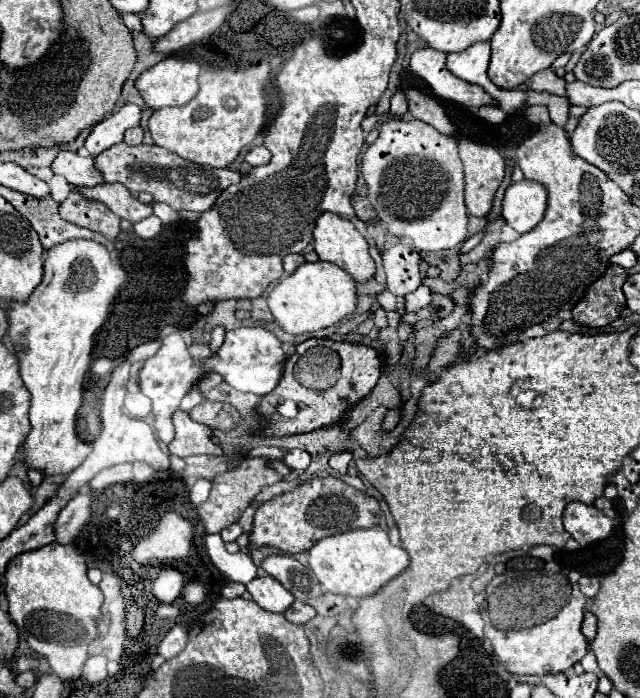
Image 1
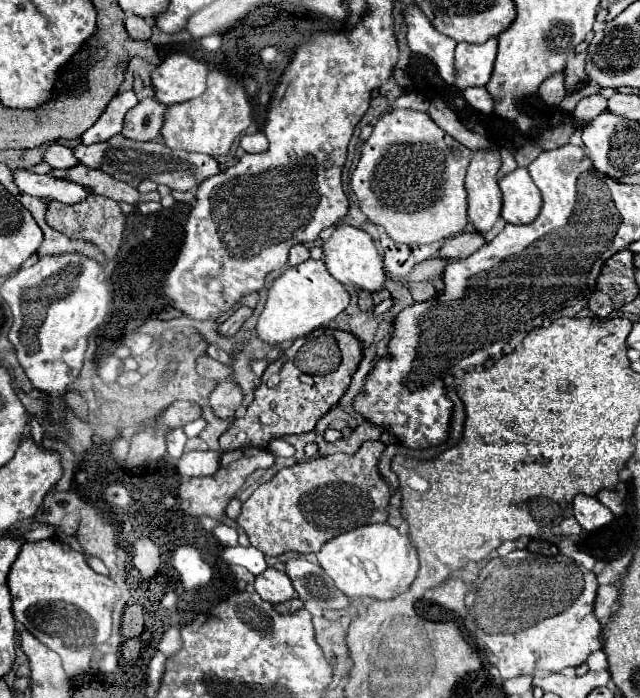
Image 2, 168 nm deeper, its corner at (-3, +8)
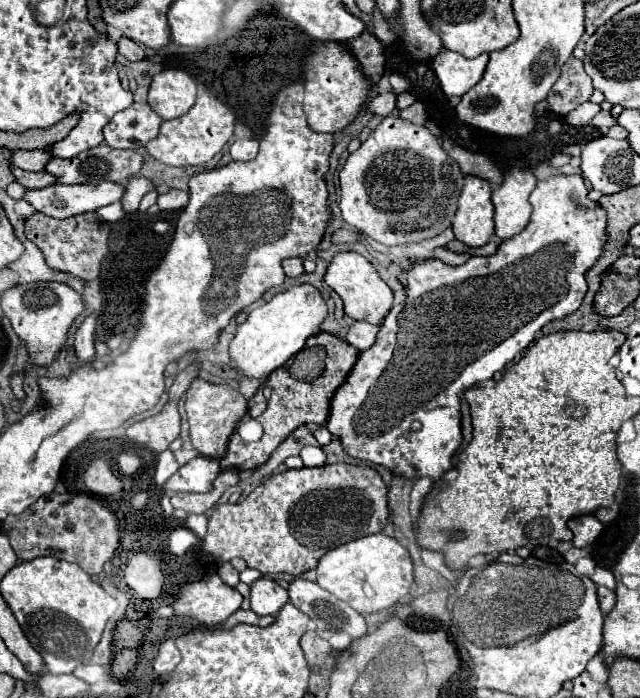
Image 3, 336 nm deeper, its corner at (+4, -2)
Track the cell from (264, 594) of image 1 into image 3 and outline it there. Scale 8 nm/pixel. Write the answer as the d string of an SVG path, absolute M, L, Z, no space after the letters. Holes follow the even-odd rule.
M258 578L250 586L250 606L258 616L276 616L288 602L288 592L270 578Z

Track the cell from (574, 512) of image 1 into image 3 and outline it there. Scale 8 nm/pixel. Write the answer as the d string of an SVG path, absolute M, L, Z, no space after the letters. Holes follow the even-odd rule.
M588 514L588 516L572 518L568 522L568 528L574 532L574 540L572 540L574 546L584 548L584 546L592 544L598 538L598 534L602 532L602 522L596 516Z

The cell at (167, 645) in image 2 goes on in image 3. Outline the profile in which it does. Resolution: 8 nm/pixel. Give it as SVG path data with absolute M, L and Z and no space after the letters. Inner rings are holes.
M172 638L164 640L160 644L160 652L154 660L154 672L156 674L168 674L178 666L178 662L180 662L180 650L176 648L174 640Z

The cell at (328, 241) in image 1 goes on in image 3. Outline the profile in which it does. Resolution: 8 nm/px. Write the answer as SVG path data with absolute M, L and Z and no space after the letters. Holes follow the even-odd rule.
M356 252L336 254L326 270L324 280L342 298L344 316L348 316L352 320L362 320L362 322L370 322L370 324L378 326L384 320L384 316L388 314L388 310L392 308L394 294L392 294L390 286L380 278L376 268L364 256L360 256Z

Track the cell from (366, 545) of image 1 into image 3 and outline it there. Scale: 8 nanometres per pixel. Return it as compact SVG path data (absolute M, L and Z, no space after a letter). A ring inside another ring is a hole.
M382 532L352 540L338 546L336 550L330 550L320 558L316 574L322 588L350 604L360 614L392 608L406 594L410 594L414 584L410 552L396 538Z

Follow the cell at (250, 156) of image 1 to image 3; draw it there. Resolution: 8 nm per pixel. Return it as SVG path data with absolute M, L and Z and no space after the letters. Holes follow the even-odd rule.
M240 138L240 140L232 142L232 146L230 146L232 160L252 160L256 154L258 154L258 142L256 140Z

